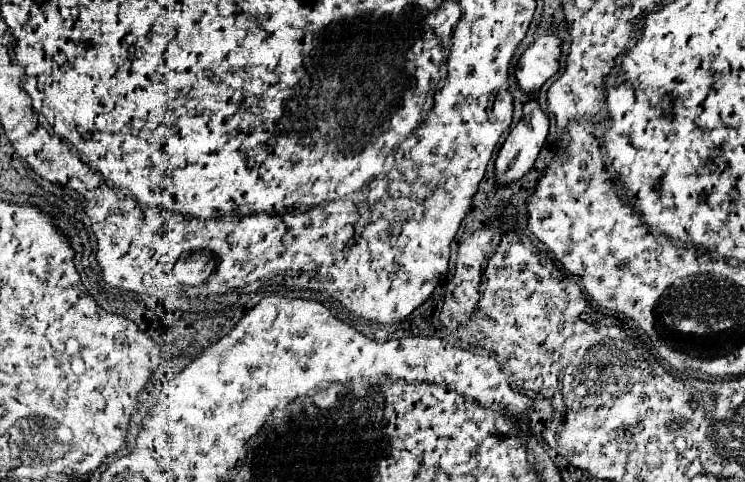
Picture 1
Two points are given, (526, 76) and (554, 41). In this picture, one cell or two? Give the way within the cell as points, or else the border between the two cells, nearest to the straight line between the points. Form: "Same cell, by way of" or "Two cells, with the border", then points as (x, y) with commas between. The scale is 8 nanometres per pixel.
Same cell, by way of (531, 56), (543, 53)

